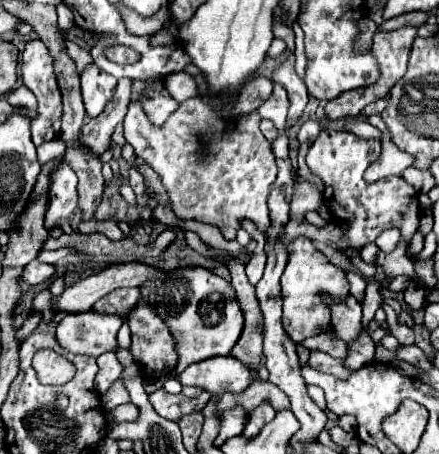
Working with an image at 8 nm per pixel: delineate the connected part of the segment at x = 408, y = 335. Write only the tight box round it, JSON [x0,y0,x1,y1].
[381,304,415,345]

